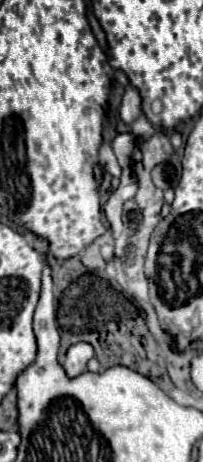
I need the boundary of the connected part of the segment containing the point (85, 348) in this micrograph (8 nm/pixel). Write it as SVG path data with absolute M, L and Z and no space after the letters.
M77 342L67 350L63 368L67 376L79 376L81 372L87 370L87 362L93 358L93 346L87 342Z

